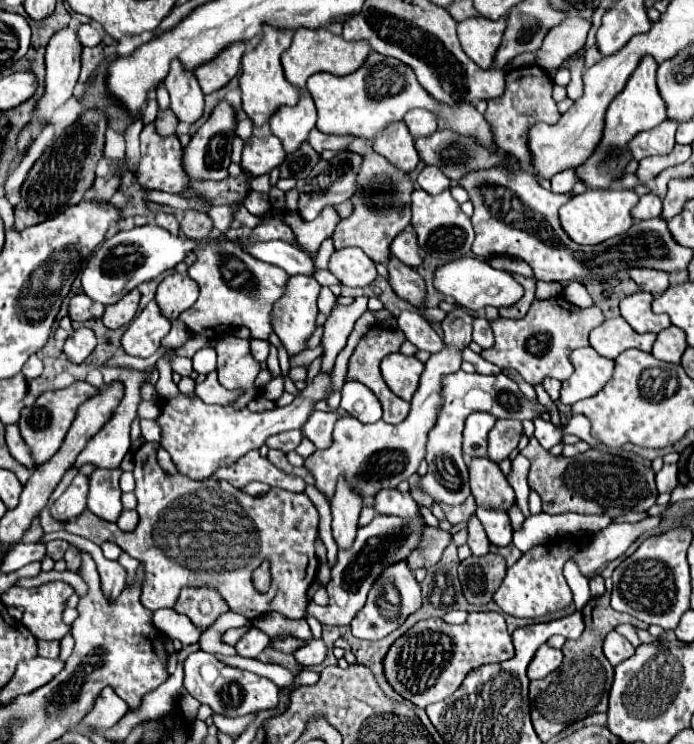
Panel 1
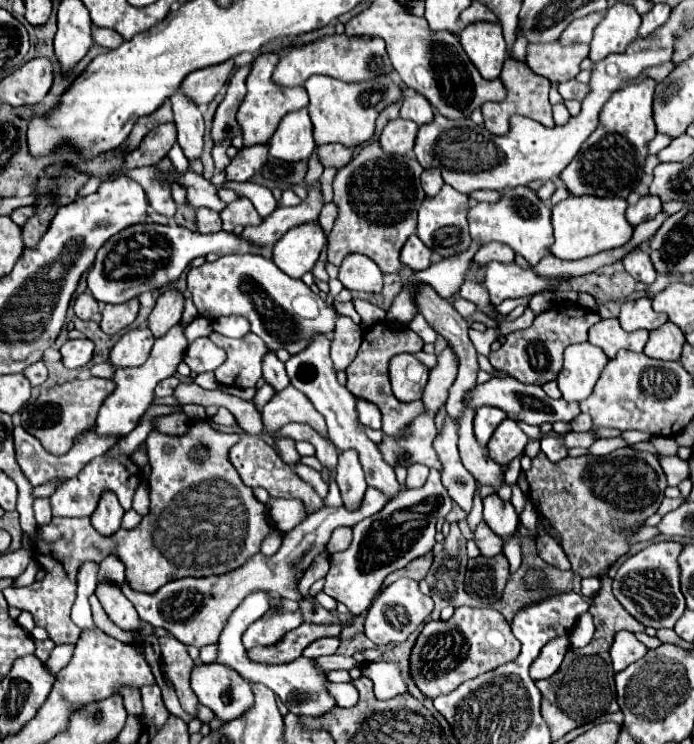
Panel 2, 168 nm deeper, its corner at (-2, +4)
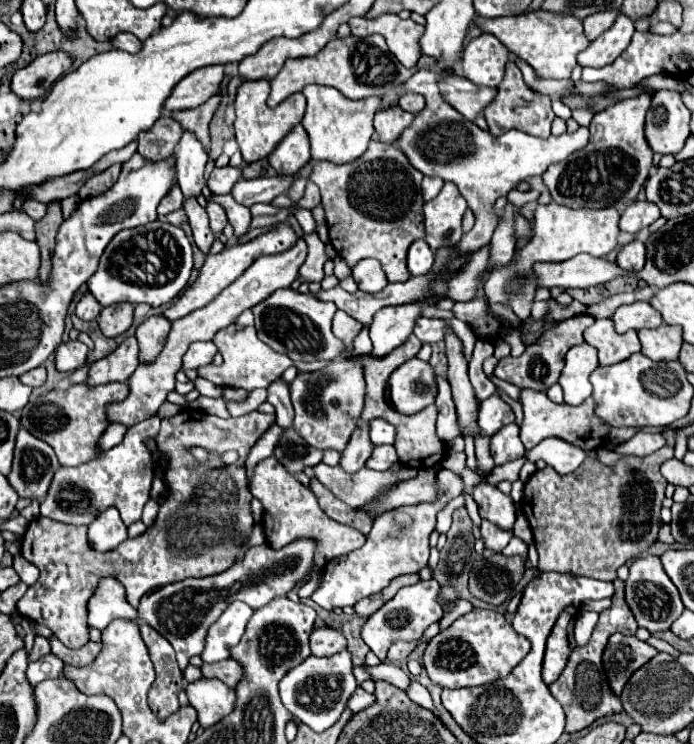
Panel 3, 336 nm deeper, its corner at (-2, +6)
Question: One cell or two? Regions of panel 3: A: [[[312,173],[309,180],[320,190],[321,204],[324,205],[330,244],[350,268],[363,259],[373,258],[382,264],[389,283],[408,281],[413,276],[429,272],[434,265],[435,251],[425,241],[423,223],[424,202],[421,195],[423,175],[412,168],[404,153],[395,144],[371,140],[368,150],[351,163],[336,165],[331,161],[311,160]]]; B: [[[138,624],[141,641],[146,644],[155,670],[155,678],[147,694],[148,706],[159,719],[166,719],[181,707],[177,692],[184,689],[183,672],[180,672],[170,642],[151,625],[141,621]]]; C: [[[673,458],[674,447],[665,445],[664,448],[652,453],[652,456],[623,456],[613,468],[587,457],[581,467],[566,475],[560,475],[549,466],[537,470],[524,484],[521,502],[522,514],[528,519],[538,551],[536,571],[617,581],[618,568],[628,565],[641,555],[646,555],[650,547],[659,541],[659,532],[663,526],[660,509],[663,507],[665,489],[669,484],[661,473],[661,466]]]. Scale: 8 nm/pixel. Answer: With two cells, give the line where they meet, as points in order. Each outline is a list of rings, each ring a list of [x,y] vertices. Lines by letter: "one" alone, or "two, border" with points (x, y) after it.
A: two, border (424, 240), (418, 238), (407, 250), (406, 265), (411, 274)
B: one
C: one

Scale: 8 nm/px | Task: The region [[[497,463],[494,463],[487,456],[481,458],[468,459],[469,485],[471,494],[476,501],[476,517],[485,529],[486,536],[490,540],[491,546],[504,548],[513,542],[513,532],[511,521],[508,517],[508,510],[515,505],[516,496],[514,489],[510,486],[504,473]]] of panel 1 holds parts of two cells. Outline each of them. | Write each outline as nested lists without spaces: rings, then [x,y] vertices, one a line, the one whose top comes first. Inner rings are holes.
[[[487,456],[468,459],[469,485],[477,508],[508,512],[516,496],[497,463]]]
[[[477,508],[476,517],[485,529],[491,546],[504,548],[513,542],[513,532],[508,512],[499,509],[487,510]]]

